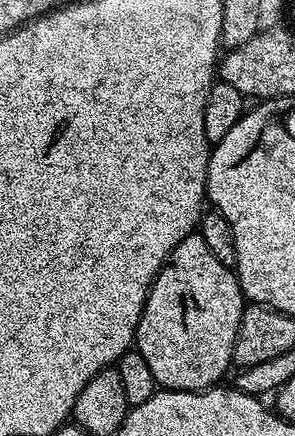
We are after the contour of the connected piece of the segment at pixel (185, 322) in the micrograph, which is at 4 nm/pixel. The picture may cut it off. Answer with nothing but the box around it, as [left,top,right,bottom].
[134,231,244,393]

